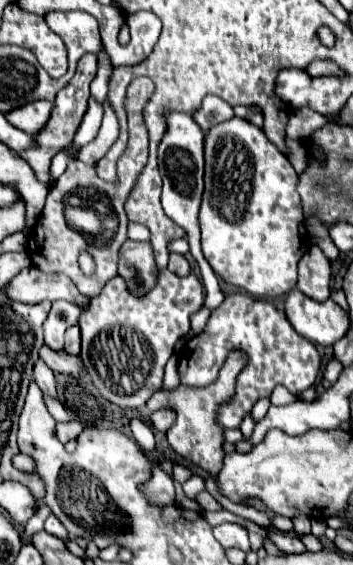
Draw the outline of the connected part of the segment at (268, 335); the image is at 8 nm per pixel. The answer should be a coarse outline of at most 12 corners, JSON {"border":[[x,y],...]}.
{"border":[[230,294],[178,362],[212,384],[228,352],[248,354],[220,424],[238,428],[278,384],[310,388],[320,354],[282,310]]}

